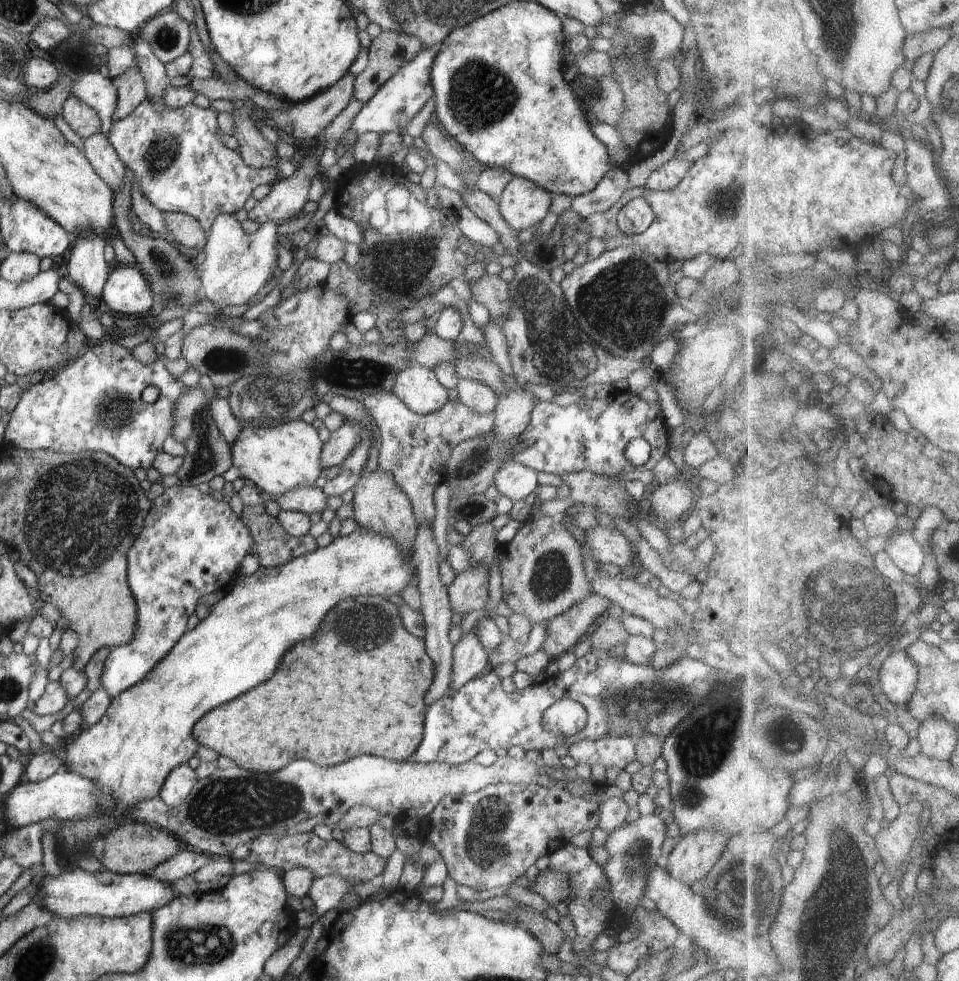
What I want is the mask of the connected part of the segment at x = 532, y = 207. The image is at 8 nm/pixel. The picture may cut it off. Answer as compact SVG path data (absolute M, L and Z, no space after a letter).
M514 177L498 198L504 220L520 232L539 224L549 213L553 194L530 180Z

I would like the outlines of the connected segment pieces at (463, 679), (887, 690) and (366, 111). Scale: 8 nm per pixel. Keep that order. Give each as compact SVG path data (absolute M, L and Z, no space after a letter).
M471 628L470 632L453 646L453 664L451 672L450 690L460 690L464 684L483 674L488 670L488 652L484 648L476 630Z
M895 650L880 670L879 686L893 704L906 706L916 690L921 676L920 664L910 656L908 650Z
M436 46L422 48L416 58L406 62L390 80L386 80L378 88L378 92L366 104L363 104L360 112L352 120L349 130L356 132L357 136L362 136L366 132L386 134L386 132L404 130L412 118L418 116L418 112L434 96L434 89L432 84L430 84L430 71L438 53L439 47Z

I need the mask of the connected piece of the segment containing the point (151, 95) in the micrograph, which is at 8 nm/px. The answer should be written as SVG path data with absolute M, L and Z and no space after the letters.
M137 35L134 37L132 50L136 52L136 58L138 58L138 70L144 77L146 83L146 100L154 104L156 110L164 110L168 106L164 102L164 90L170 85L170 77L166 74L165 64L162 64L150 44L146 40L142 40Z

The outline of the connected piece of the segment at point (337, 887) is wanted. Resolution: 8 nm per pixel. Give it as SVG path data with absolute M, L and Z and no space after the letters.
M342 876L315 877L310 890L306 892L314 906L318 916L323 916L335 908L335 906L342 900L344 894L348 894L350 890L350 882L344 880Z

